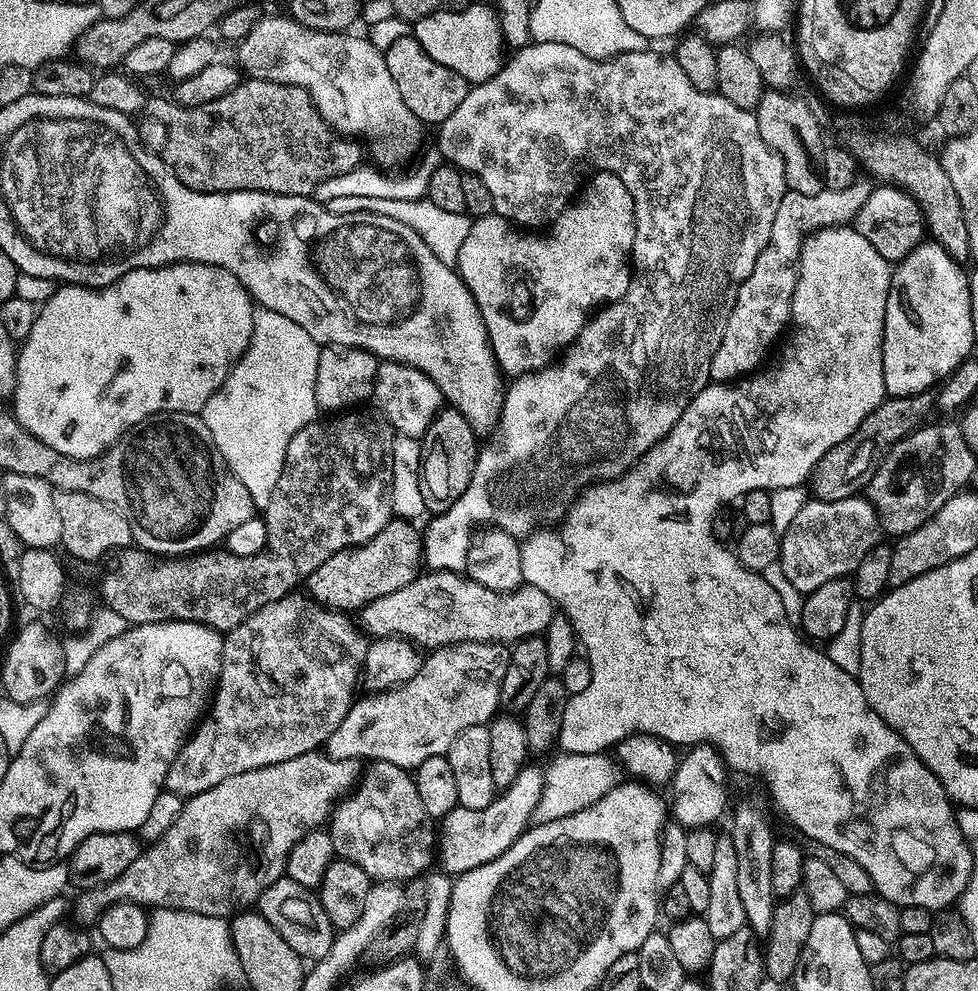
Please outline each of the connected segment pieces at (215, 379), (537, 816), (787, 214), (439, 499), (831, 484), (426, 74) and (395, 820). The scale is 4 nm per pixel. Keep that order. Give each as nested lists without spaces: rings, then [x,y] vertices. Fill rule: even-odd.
[[[167,264],[161,268],[139,268],[138,270],[130,270],[122,278],[118,278],[112,284],[106,285],[99,290],[90,288],[79,288],[76,284],[66,284],[57,287],[53,291],[51,298],[45,304],[39,305],[36,321],[34,322],[34,330],[30,330],[30,334],[19,345],[18,355],[16,357],[16,394],[14,397],[14,415],[20,425],[26,430],[30,430],[30,434],[34,434],[34,438],[42,438],[42,442],[46,442],[46,446],[54,446],[54,450],[58,450],[58,454],[66,454],[70,458],[94,458],[98,454],[102,454],[110,447],[114,441],[122,434],[126,434],[126,430],[130,430],[138,422],[142,422],[147,416],[159,416],[169,412],[194,412],[197,414],[203,413],[204,407],[211,404],[212,397],[219,393],[220,389],[225,387],[226,378],[229,372],[235,369],[240,363],[240,356],[248,349],[248,343],[252,339],[252,309],[254,301],[249,296],[247,290],[242,286],[242,282],[238,282],[238,278],[234,278],[234,274],[230,274],[230,270],[219,268],[213,264]]]
[[[565,752],[557,757],[543,771],[544,785],[538,798],[538,806],[534,806],[532,819],[536,824],[554,822],[558,818],[566,818],[570,814],[578,814],[578,810],[586,810],[598,798],[602,798],[611,788],[616,787],[617,765],[608,760],[608,756],[600,752],[594,754],[570,754]]]
[[[857,178],[850,186],[846,186],[846,190],[824,188],[813,196],[791,190],[784,193],[782,202],[778,205],[778,214],[774,214],[770,242],[762,250],[762,254],[758,254],[758,262],[754,262],[752,273],[742,282],[734,306],[730,310],[730,318],[726,322],[726,334],[718,350],[714,350],[712,380],[715,383],[739,381],[755,373],[765,363],[764,355],[771,350],[772,343],[780,335],[785,335],[792,318],[792,295],[796,289],[797,264],[800,248],[803,247],[806,237],[822,228],[851,225],[858,210],[862,210],[862,202],[870,198],[874,184],[869,180]]]
[[[451,406],[441,407],[430,422],[422,437],[422,459],[420,461],[420,489],[425,509],[429,513],[439,514],[448,509],[470,486],[474,474],[478,434],[466,422],[458,409]]]
[[[930,388],[909,396],[888,396],[860,423],[858,430],[850,434],[850,438],[838,442],[838,446],[830,446],[830,450],[822,454],[810,477],[811,495],[817,500],[841,500],[861,495],[891,448],[921,427],[931,417],[928,415],[933,415],[935,406],[936,392]]]
[[[415,35],[396,36],[389,42],[388,48],[383,49],[386,67],[390,70],[390,78],[394,78],[394,86],[398,86],[398,94],[402,94],[402,102],[410,110],[417,121],[424,124],[439,126],[458,110],[462,98],[466,98],[469,83],[462,74],[450,70],[450,66],[442,66],[442,62],[434,62],[426,50],[416,41]]]
[[[381,760],[371,761],[363,769],[355,787],[333,807],[326,831],[332,836],[335,855],[362,866],[373,881],[407,882],[415,876],[424,876],[433,867],[431,864],[434,864],[434,853],[438,848],[438,828],[434,817],[426,814],[422,806],[413,773],[407,768],[394,766],[394,762]]]

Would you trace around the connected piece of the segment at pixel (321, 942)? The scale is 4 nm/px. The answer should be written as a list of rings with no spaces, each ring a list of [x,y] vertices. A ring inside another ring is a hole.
[[[286,874],[263,891],[256,906],[260,915],[278,930],[301,959],[318,961],[333,945],[336,929],[326,917],[325,908],[321,906],[319,897],[311,889],[290,879]]]

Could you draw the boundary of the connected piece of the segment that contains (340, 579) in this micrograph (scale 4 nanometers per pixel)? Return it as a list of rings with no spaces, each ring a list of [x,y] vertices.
[[[393,518],[380,533],[374,535],[374,538],[370,538],[369,541],[355,548],[344,549],[334,554],[323,562],[322,566],[318,566],[313,573],[309,574],[306,579],[309,592],[307,595],[319,607],[334,612],[356,614],[367,604],[374,602],[374,598],[382,598],[382,594],[394,594],[394,590],[402,590],[402,586],[416,579],[418,575],[416,566],[420,566],[422,562],[422,536],[418,528],[416,532],[416,527],[415,523],[405,519]]]

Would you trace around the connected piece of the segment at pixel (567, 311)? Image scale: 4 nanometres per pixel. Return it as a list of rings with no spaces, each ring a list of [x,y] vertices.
[[[593,172],[587,177],[578,199],[569,204],[563,212],[555,217],[552,229],[545,236],[540,234],[529,234],[519,227],[513,226],[509,220],[498,215],[475,217],[470,226],[470,234],[466,234],[466,242],[462,242],[462,250],[458,250],[458,258],[454,265],[455,271],[459,272],[461,280],[470,290],[470,294],[476,299],[478,310],[482,314],[482,322],[488,331],[488,341],[492,344],[492,354],[496,359],[496,365],[500,367],[501,373],[508,378],[517,378],[527,375],[528,372],[537,372],[540,368],[549,367],[572,344],[585,324],[590,319],[590,314],[597,310],[613,304],[626,294],[626,290],[632,281],[632,247],[634,246],[634,234],[636,233],[636,203],[626,190],[626,182],[613,172]]]

